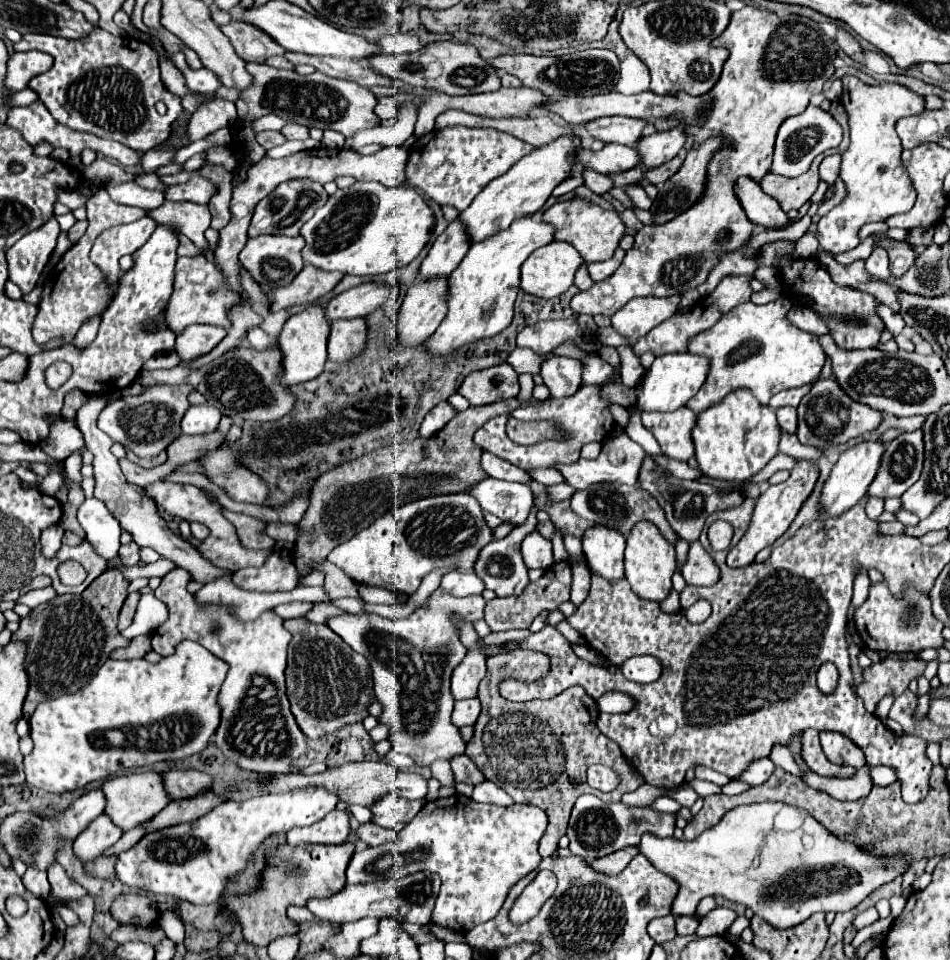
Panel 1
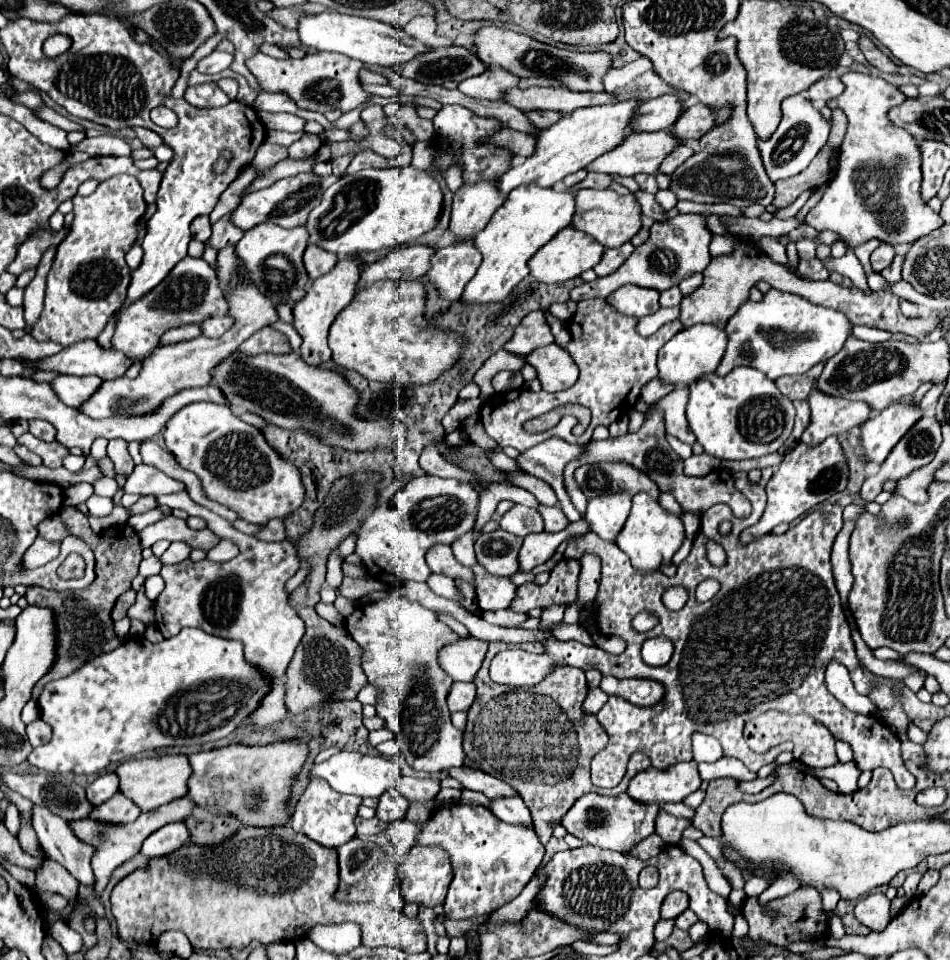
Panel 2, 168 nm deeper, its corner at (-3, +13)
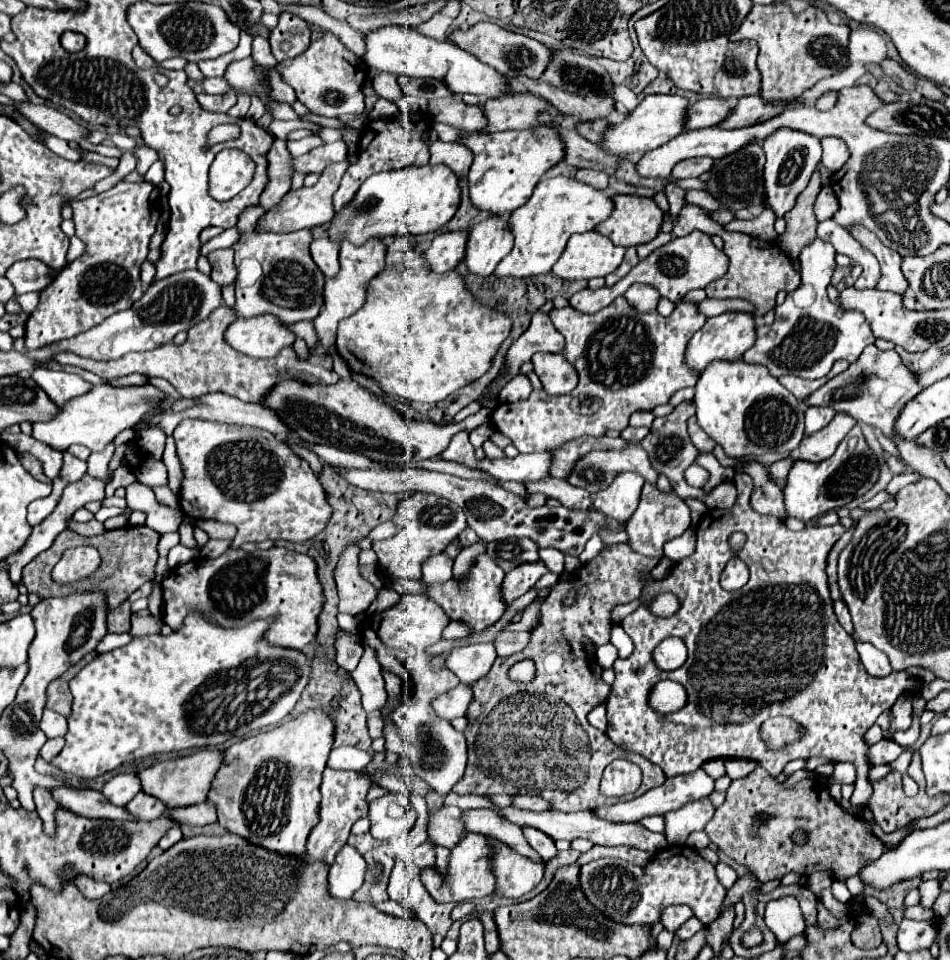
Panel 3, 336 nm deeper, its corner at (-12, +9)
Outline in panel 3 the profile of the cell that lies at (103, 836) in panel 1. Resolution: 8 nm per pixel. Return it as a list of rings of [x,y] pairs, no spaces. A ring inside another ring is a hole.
[[[139,792],[139,794],[127,804],[127,810],[129,810],[133,816],[137,816],[139,820],[143,820],[143,822],[151,822],[151,820],[159,818],[161,814],[165,814],[167,808],[165,808],[165,804],[163,804],[161,800],[153,798],[153,796],[145,794],[145,792]]]

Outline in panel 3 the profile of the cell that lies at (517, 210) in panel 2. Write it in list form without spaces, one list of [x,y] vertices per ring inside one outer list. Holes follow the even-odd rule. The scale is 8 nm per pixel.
[[[569,176],[543,178],[527,204],[517,208],[509,222],[515,234],[515,246],[495,268],[495,276],[535,276],[551,272],[553,264],[563,254],[567,240],[575,232],[589,232],[605,218],[611,216],[615,204],[607,190],[597,190],[585,182],[577,182]]]

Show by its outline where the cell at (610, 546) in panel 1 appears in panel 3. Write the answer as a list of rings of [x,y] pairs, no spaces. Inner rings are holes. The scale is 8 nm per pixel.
[[[621,472],[607,488],[597,492],[593,506],[607,516],[627,522],[639,504],[643,484],[645,480],[641,480],[641,476],[633,472]]]

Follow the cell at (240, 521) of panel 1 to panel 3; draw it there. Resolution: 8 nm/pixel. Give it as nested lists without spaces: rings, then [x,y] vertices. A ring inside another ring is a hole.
[[[149,426],[149,428],[145,428],[139,432],[137,444],[153,460],[161,460],[163,446],[165,446],[165,432],[159,426]]]

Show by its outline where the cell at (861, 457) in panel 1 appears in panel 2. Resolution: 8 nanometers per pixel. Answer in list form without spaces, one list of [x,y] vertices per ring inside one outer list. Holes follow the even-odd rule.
[[[900,400],[872,416],[860,430],[860,448],[866,462],[882,464],[920,416],[918,406],[912,406],[910,400]]]

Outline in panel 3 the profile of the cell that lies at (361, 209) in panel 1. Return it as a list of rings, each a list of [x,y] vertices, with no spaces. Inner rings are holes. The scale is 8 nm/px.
[[[441,164],[407,166],[395,172],[379,172],[369,176],[355,194],[355,200],[333,218],[329,236],[333,240],[347,238],[353,244],[363,244],[373,236],[387,238],[397,234],[427,234],[443,228],[455,216],[459,202],[459,180]]]

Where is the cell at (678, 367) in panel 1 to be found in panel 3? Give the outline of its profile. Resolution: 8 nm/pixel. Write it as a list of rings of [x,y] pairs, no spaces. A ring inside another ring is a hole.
[[[725,312],[721,316],[707,318],[705,326],[699,332],[695,332],[695,336],[691,338],[691,342],[687,346],[685,358],[687,358],[689,368],[693,368],[695,372],[703,372],[707,368],[707,364],[711,364],[713,360],[741,358],[755,344],[755,338],[757,338],[755,328],[757,328],[757,320],[749,312]]]

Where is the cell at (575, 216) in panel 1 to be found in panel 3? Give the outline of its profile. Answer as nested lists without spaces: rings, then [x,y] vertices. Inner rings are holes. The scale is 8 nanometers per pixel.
[[[621,194],[613,196],[613,200],[613,214],[595,228],[599,234],[625,248],[651,242],[659,234],[665,214],[653,198]]]

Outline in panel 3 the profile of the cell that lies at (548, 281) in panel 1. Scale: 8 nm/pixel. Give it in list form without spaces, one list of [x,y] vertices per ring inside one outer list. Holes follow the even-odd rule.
[[[599,232],[573,234],[567,242],[565,252],[553,266],[553,274],[563,280],[589,280],[607,276],[623,262],[625,248],[613,244]]]

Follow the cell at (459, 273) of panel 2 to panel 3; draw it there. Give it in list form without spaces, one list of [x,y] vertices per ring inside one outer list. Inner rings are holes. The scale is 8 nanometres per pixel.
[[[485,216],[477,222],[467,240],[465,262],[475,274],[493,274],[495,266],[511,252],[513,234],[509,232],[509,220],[505,216]]]

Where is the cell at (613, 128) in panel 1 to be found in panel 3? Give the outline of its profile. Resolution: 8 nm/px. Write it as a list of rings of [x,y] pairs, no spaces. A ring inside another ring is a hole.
[[[705,98],[697,102],[695,106],[689,108],[687,112],[687,126],[693,128],[707,128],[707,126],[717,126],[725,116],[733,112],[733,106],[725,98]]]

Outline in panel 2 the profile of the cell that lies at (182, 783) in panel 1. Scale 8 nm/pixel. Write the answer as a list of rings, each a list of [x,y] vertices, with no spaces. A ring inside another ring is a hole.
[[[278,742],[268,746],[224,746],[210,752],[190,754],[192,776],[188,796],[212,814],[234,814],[246,826],[280,826],[288,822],[284,804],[290,796],[294,774],[302,768],[308,748],[302,742]]]

